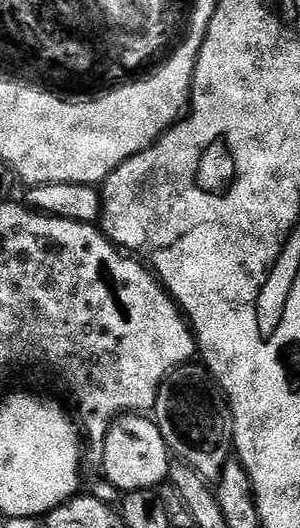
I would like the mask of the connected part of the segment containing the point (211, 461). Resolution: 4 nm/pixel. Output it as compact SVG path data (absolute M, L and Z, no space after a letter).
M189 362L178 366L171 372L168 379L161 384L154 409L154 419L162 438L166 442L169 453L175 459L186 462L209 482L220 479L220 474L228 464L234 452L232 443L232 411L220 387L215 382L210 382L208 369L200 362Z

